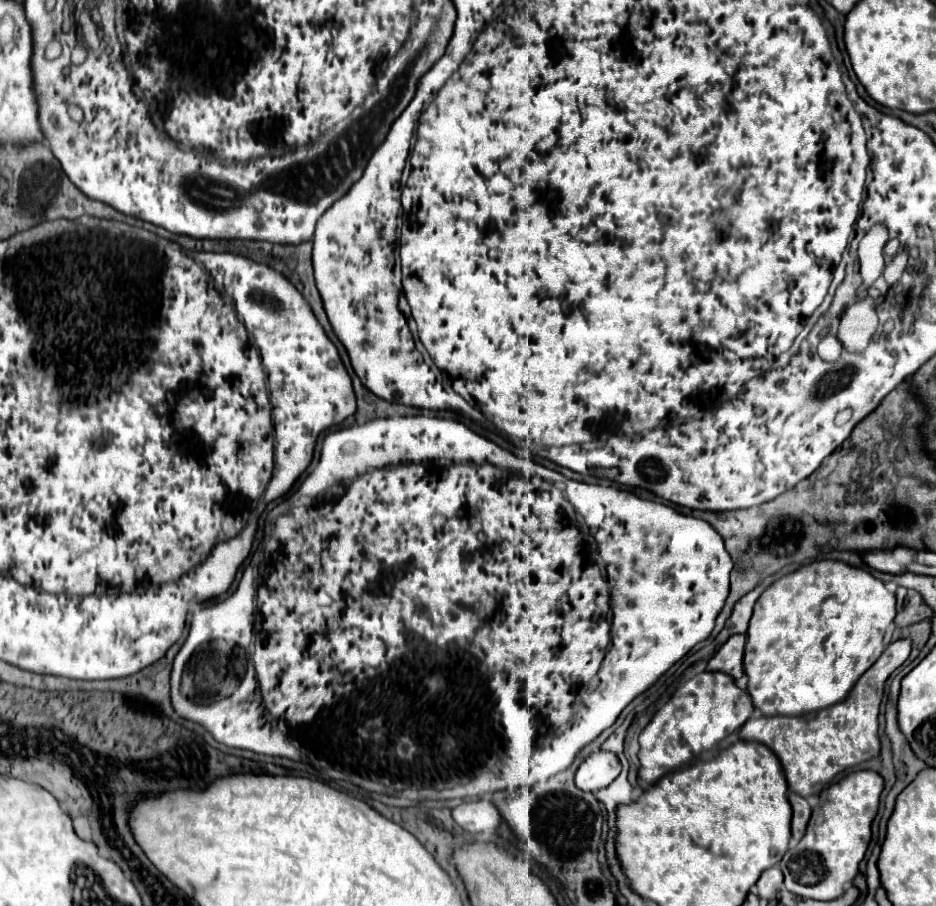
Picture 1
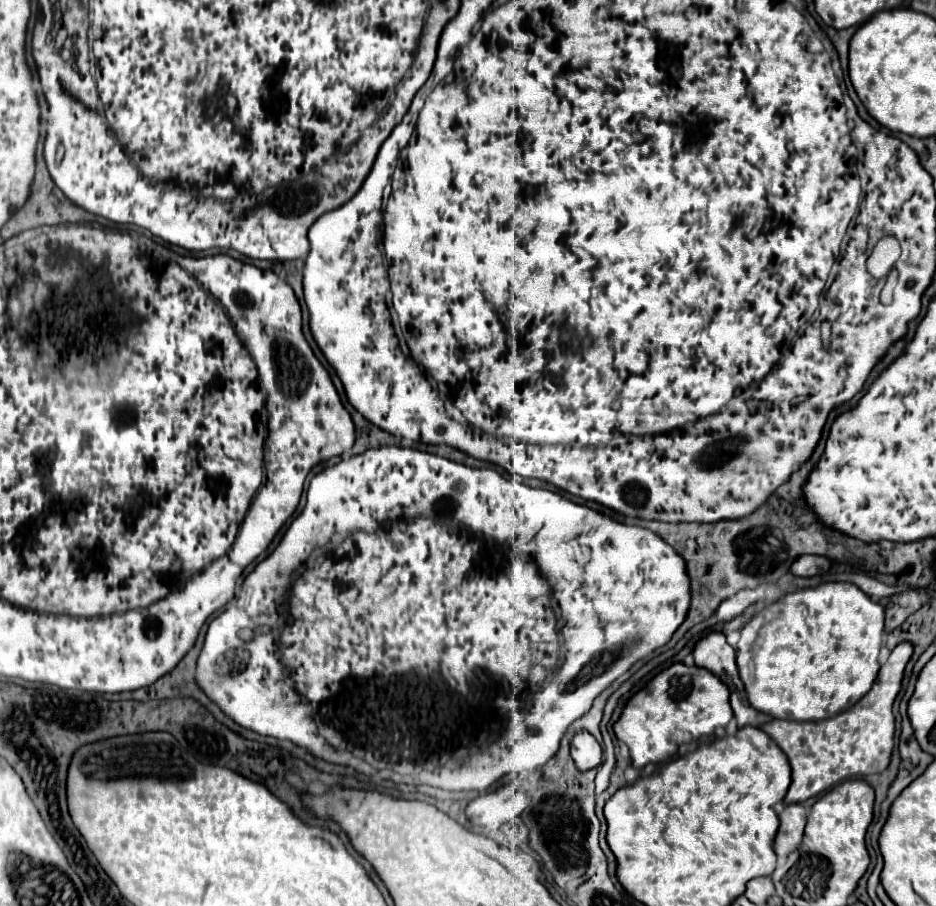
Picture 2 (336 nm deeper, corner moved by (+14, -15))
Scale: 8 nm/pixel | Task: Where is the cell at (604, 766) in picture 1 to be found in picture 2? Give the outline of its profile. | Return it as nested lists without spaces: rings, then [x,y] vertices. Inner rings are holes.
[[[578,731],[572,739],[572,759],[580,771],[598,767],[602,763],[600,743],[588,731]]]

